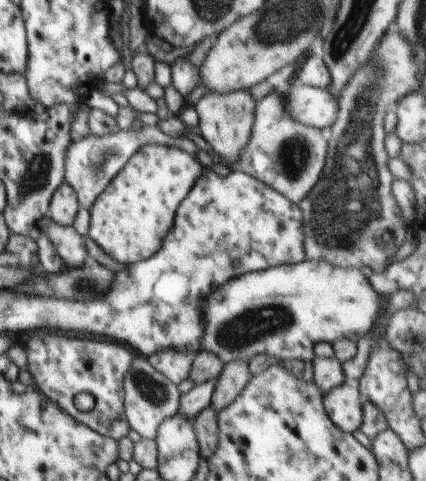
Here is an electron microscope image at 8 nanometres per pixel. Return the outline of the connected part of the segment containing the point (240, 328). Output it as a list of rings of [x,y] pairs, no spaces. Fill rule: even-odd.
[[[305,260],[296,264],[280,265],[267,268],[266,270],[256,271],[248,274],[243,274],[238,278],[234,278],[232,282],[226,282],[224,286],[212,290],[210,294],[205,298],[204,304],[202,304],[202,320],[204,320],[204,334],[202,334],[202,340],[200,342],[201,350],[213,352],[220,358],[224,364],[229,362],[236,362],[236,360],[242,360],[242,362],[249,363],[251,358],[258,356],[258,354],[267,354],[272,358],[273,362],[288,362],[288,361],[300,361],[310,362],[314,356],[314,346],[319,342],[327,342],[333,344],[334,341],[339,339],[348,338],[350,340],[360,340],[366,333],[374,326],[374,322],[378,318],[380,312],[380,306],[382,306],[382,295],[378,294],[367,277],[362,274],[360,269],[357,268],[344,268],[340,266],[334,266],[330,262],[324,260]]]

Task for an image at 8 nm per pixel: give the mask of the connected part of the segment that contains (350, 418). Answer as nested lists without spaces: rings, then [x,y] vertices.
[[[342,383],[324,396],[324,408],[340,430],[352,433],[362,426],[363,399],[359,388]]]

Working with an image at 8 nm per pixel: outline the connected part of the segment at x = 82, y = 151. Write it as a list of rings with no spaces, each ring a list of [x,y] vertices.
[[[142,126],[138,130],[122,130],[106,136],[90,134],[79,141],[71,141],[65,156],[64,178],[77,194],[79,206],[90,209],[106,186],[126,166],[126,163],[141,146],[161,144],[178,147],[197,157],[200,150],[188,137],[175,137],[164,134],[157,126]]]

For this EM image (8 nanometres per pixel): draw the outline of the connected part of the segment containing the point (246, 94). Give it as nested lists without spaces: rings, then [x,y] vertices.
[[[234,90],[228,94],[208,92],[195,104],[200,124],[198,130],[202,138],[208,142],[208,146],[226,162],[226,166],[236,166],[240,158],[240,152],[248,144],[256,114],[256,103],[250,90]]]

